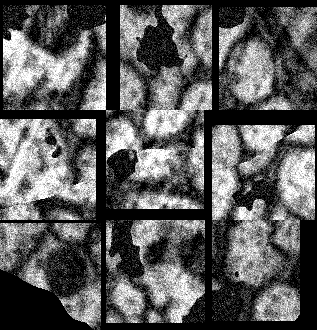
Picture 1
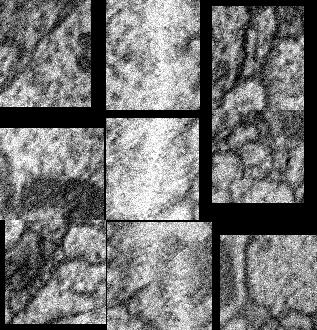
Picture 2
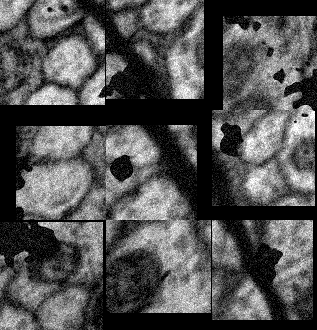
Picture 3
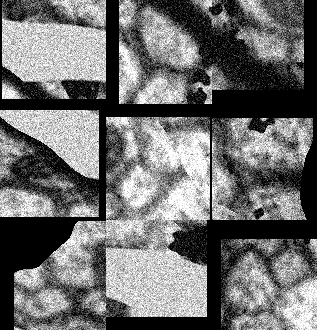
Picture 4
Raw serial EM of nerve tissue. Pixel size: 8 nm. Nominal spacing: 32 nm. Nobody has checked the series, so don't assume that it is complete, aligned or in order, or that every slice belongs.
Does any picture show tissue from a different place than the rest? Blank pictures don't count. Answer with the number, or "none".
2

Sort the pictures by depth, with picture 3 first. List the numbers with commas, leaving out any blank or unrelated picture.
3, 4, 1

